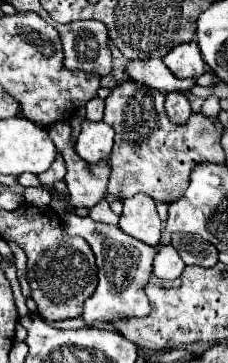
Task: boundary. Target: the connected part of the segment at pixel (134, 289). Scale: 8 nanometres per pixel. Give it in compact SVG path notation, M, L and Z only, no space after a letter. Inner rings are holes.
M65 213L61 217L63 229L75 237L83 237L97 259L97 269L99 269L99 285L93 293L93 297L89 297L85 301L83 307L83 319L87 325L91 325L93 321L99 323L109 323L121 317L143 317L151 311L149 307L149 299L143 293L143 287L147 285L153 269L153 259L155 259L155 249L159 247L151 247L151 245L141 245L139 239L123 233L117 225L107 225L107 223L97 223L91 217L77 217L75 213Z

